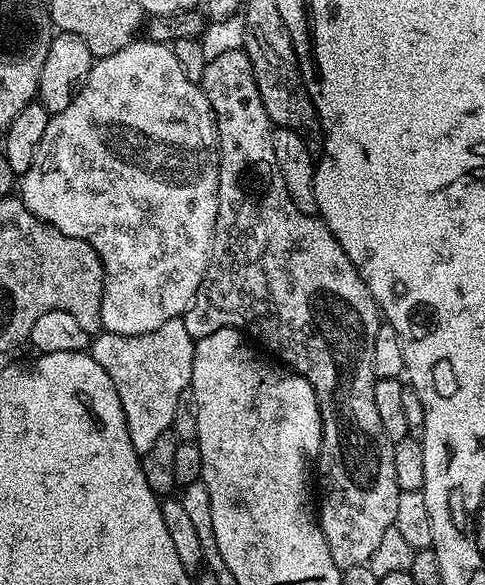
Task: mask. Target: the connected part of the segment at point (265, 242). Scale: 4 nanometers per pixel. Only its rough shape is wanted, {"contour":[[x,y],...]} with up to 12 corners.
{"contour":[[243,48],[207,61],[220,136],[198,341],[238,328],[316,395],[340,569],[393,528],[382,313],[278,174]]}

